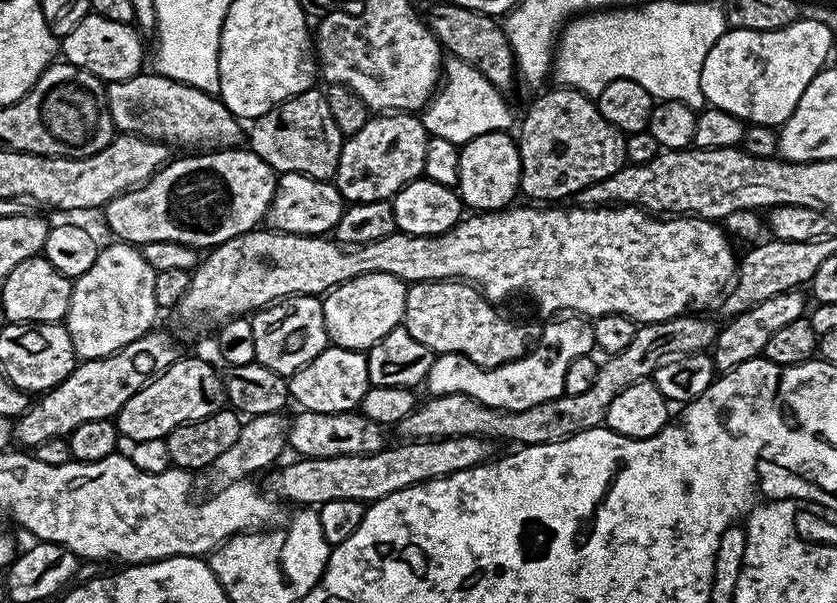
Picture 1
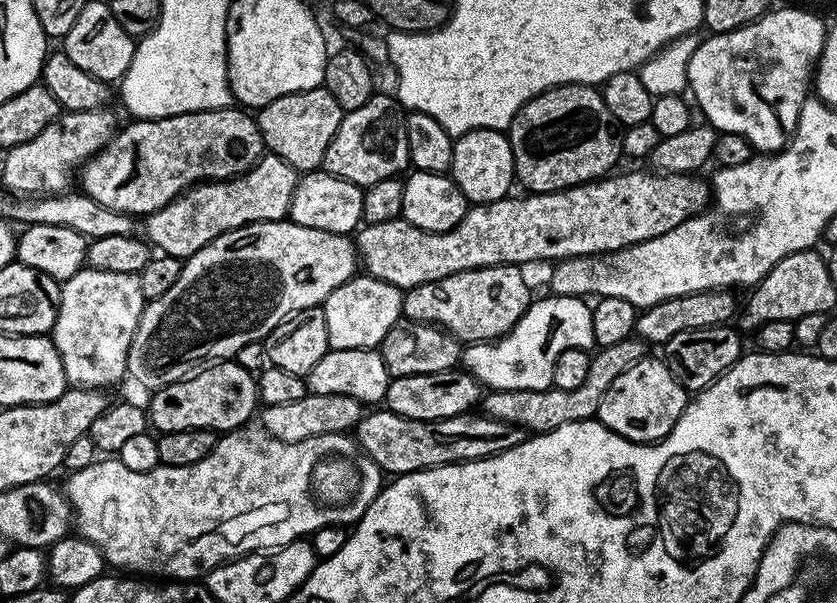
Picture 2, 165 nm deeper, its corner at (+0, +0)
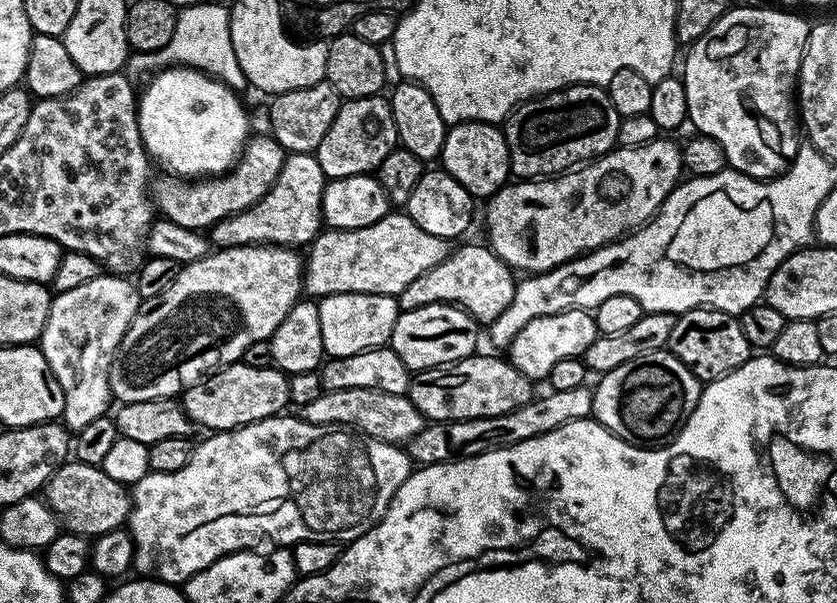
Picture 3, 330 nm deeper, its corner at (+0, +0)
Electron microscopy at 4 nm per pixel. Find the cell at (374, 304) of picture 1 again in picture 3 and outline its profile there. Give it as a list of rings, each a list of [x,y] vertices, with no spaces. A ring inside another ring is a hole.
[[[343,292],[321,296],[318,322],[322,322],[322,346],[325,357],[362,354],[371,348],[385,347],[391,341],[394,322],[401,314],[397,297],[369,292]]]

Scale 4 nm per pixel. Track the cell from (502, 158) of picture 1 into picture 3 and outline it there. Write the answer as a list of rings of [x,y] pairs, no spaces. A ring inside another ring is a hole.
[[[467,120],[453,124],[444,133],[438,164],[443,171],[464,187],[473,198],[491,198],[500,188],[509,183],[512,163],[508,143],[497,125]]]

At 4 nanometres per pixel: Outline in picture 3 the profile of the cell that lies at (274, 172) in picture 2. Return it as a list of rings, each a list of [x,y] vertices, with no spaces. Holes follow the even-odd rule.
[[[290,152],[285,155],[282,174],[270,186],[270,190],[257,204],[234,214],[230,218],[222,218],[210,229],[210,240],[217,249],[237,248],[247,244],[271,244],[273,246],[297,246],[296,244],[311,245],[312,241],[320,235],[322,231],[322,194],[326,177],[322,166],[318,166],[315,155],[310,152]]]

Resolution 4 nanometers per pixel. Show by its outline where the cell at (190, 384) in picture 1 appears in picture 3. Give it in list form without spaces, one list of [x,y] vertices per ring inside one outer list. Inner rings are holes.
[[[237,362],[211,373],[203,382],[190,386],[182,393],[182,403],[184,412],[192,419],[193,425],[200,424],[204,430],[212,432],[229,432],[232,428],[241,428],[247,424],[253,424],[259,420],[265,420],[271,416],[281,415],[285,411],[284,407],[289,407],[288,399],[288,376],[275,366],[259,368],[250,366],[243,362]]]

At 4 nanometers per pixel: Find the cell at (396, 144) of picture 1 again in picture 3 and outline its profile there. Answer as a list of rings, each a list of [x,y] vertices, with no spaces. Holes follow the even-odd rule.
[[[383,95],[367,96],[357,100],[344,100],[338,114],[326,130],[326,138],[314,153],[318,166],[322,166],[328,180],[347,176],[367,176],[375,173],[376,167],[398,147],[392,105]]]

